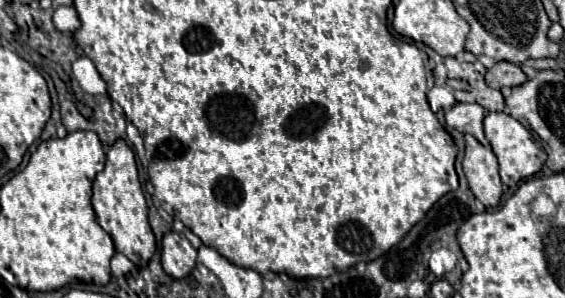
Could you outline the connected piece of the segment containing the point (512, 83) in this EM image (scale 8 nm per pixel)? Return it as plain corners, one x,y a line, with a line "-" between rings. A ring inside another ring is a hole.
499,61
487,71
485,81
489,87
501,89
501,87
517,87
517,85
525,83
527,77
519,65
509,63
509,61

